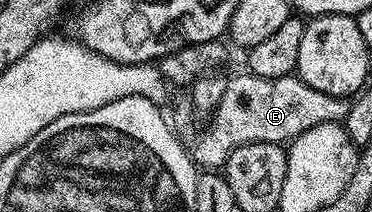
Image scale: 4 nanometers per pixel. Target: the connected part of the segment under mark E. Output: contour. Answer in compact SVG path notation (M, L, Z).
M243 71L240 77L227 81L221 103L210 114L211 122L189 141L191 160L204 170L218 170L226 166L232 151L245 143L290 143L311 127L346 120L349 106L346 98L316 91L297 75L265 79Z

